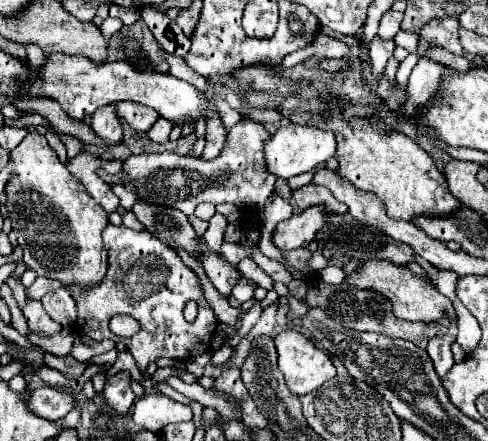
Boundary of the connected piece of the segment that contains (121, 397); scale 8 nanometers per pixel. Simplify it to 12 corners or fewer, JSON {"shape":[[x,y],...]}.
{"shape":[[119,371],[103,389],[107,405],[125,415],[135,401],[131,375]]}

